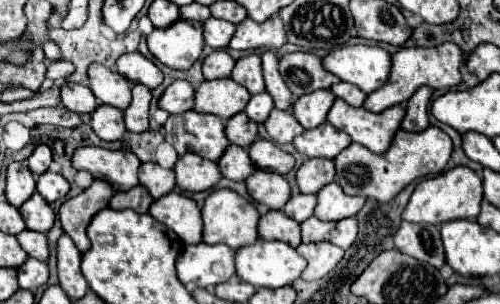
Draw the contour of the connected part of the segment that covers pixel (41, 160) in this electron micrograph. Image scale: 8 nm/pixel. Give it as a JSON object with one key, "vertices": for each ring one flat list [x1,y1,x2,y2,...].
{"vertices":[[38,144,34,148,34,152,30,154,30,158,28,158,28,168,34,174,34,178,38,178,42,172,46,172,46,168,50,166,50,162,52,162,50,148,46,144]]}

